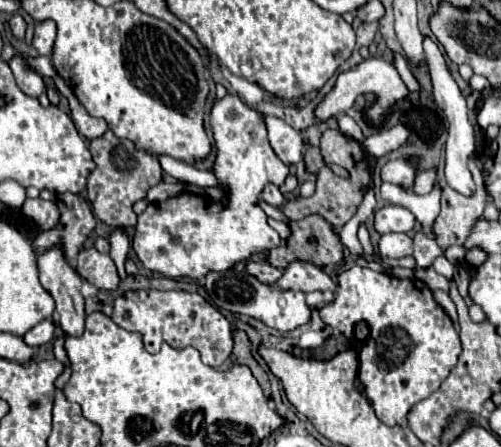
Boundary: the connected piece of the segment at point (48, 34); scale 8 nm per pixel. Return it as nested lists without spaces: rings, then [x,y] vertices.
[[[43,21],[35,25],[35,35],[33,35],[33,47],[41,55],[51,55],[55,41],[55,23],[53,21]]]

